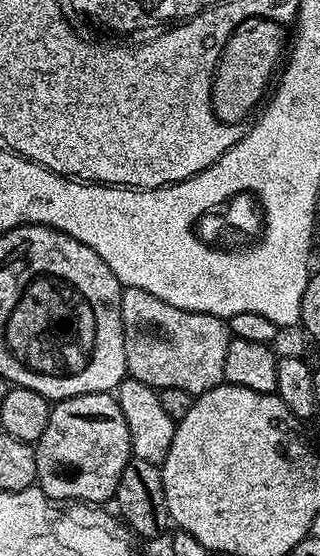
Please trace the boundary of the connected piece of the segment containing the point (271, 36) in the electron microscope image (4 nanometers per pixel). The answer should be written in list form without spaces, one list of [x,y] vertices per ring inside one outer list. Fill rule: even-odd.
[[[252,16],[231,34],[225,49],[221,51],[213,78],[213,113],[218,120],[228,124],[241,124],[249,115],[254,115],[253,107],[262,103],[261,95],[264,94],[273,71],[274,76],[278,71],[277,59],[280,56],[282,59],[283,49],[286,47],[284,30],[286,29],[274,20]]]

